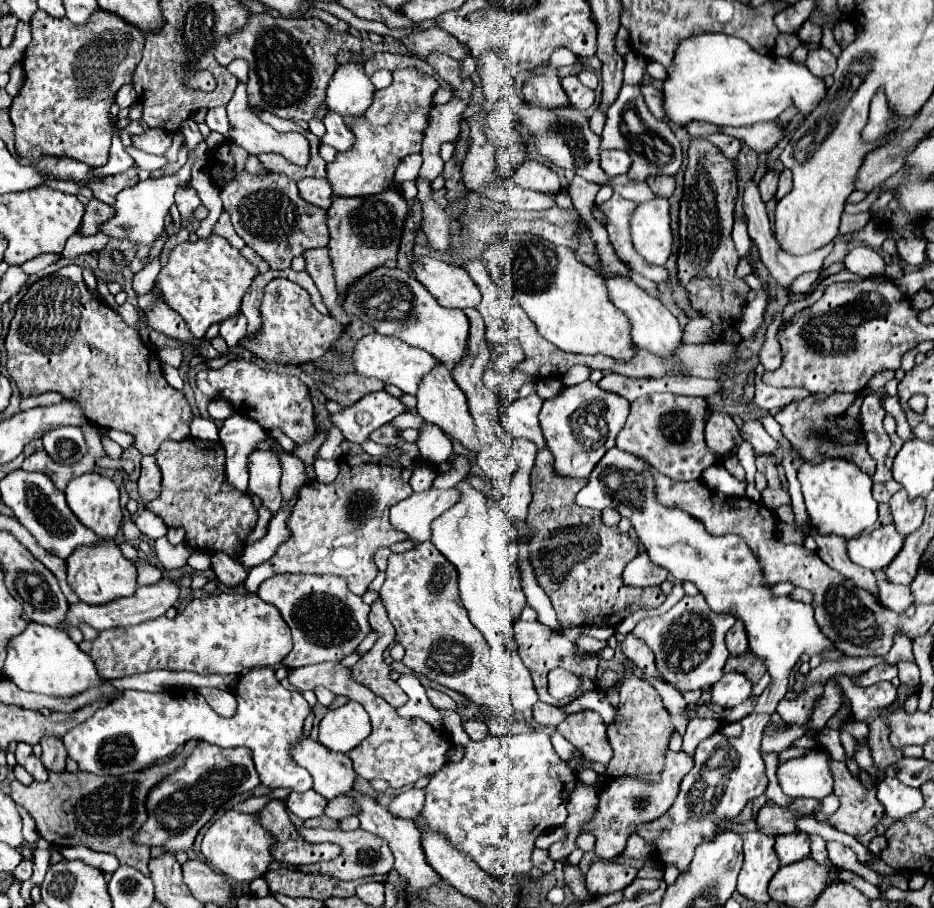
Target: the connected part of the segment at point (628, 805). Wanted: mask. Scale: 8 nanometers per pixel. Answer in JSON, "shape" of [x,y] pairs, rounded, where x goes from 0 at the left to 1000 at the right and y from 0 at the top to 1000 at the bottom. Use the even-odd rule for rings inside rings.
{"shape":[[[715,827],[713,845],[709,849],[707,862],[690,862],[687,858],[655,858],[651,862],[651,869],[647,873],[640,873],[642,876],[640,893],[638,893],[636,902],[625,913],[625,917],[638,920],[636,939],[642,946],[662,944],[668,937],[672,922],[677,917],[681,917],[681,909],[702,904],[722,887],[726,869],[728,869],[728,860],[741,847],[741,843],[743,843],[743,838],[732,827],[728,827],[728,829]]]}

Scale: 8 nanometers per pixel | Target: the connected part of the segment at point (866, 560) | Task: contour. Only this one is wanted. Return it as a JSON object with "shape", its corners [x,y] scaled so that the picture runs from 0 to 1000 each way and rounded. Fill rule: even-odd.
{"shape":[[[951,576],[908,596],[908,613],[925,627],[946,629],[968,602],[968,594],[970,591],[959,585],[957,576]]]}

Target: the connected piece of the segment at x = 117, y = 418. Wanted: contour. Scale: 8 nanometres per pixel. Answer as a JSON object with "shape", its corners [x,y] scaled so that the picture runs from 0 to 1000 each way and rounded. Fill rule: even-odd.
{"shape":[[[71,292],[64,298],[49,303],[32,314],[30,323],[19,334],[4,380],[9,389],[9,413],[19,424],[24,437],[60,431],[69,435],[69,439],[79,442],[96,466],[111,472],[139,477],[143,481],[141,490],[152,501],[165,501],[169,492],[180,483],[195,486],[203,481],[201,466],[206,461],[206,450],[197,433],[180,424],[173,413],[171,400],[165,400],[165,387],[156,378],[152,378],[148,367],[139,362],[122,340],[101,329],[101,325],[90,314],[88,296],[84,292]]]}

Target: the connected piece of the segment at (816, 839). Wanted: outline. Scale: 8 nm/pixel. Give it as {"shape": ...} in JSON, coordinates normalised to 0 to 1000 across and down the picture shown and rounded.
{"shape":[[[869,920],[869,942],[872,947],[878,953],[888,953],[889,947],[887,946],[887,941],[884,939],[884,926],[878,922],[878,920]]]}

